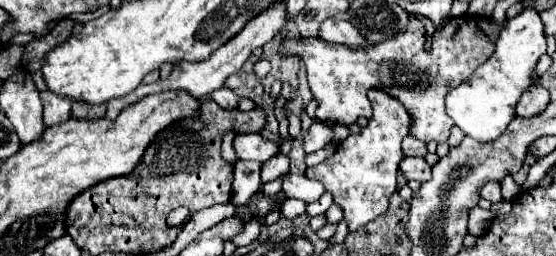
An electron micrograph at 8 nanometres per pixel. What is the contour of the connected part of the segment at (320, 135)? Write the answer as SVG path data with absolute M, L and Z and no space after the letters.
M315 120L307 132L307 136L303 138L303 150L305 154L311 154L311 152L317 152L319 148L327 146L329 142L333 140L333 130L329 126L325 126L323 122Z

